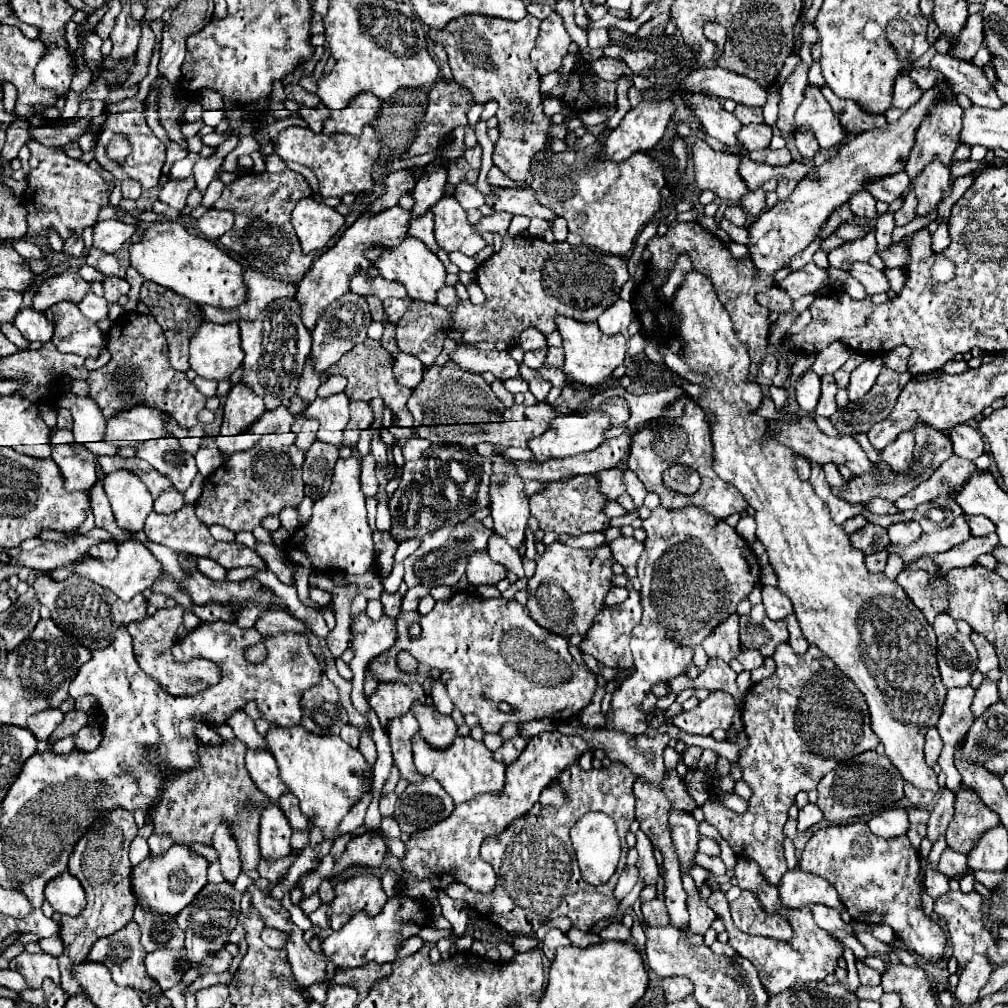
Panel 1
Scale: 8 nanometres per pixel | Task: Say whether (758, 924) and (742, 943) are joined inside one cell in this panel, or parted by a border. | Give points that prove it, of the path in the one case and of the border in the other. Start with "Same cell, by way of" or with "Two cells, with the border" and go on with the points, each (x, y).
Two cells, with the border (729, 903), (733, 923), (746, 934), (788, 941), (792, 938), (793, 930), (790, 923), (782, 916)

